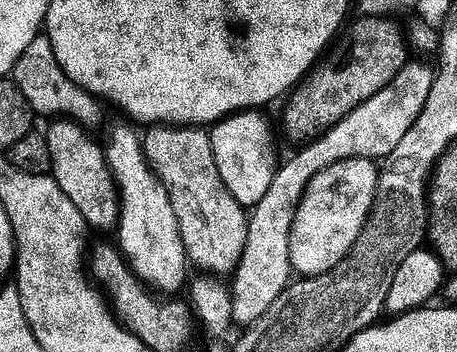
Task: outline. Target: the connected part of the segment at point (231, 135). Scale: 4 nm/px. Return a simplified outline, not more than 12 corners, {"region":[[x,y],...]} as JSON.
{"region":[[259,110],[210,129],[221,182],[254,210],[277,171]]}

